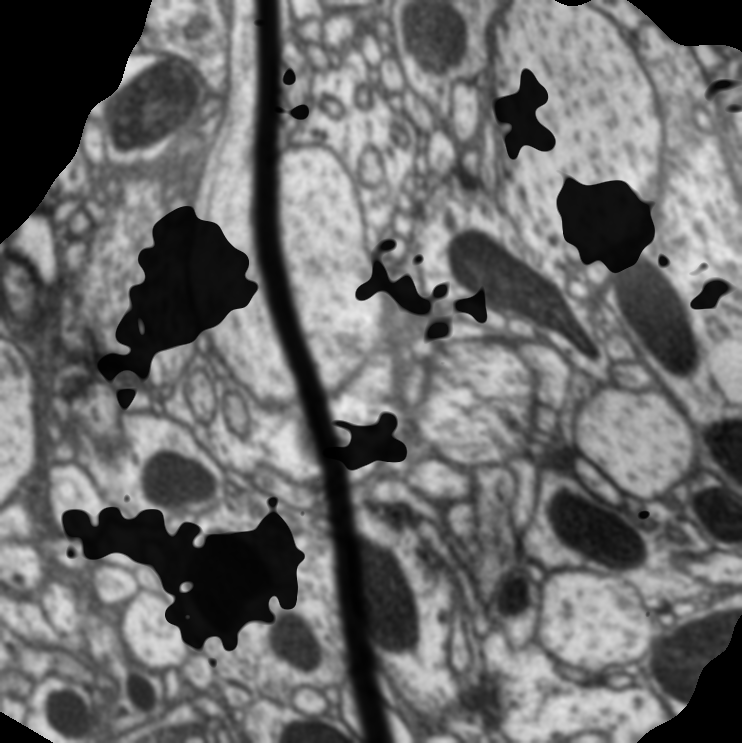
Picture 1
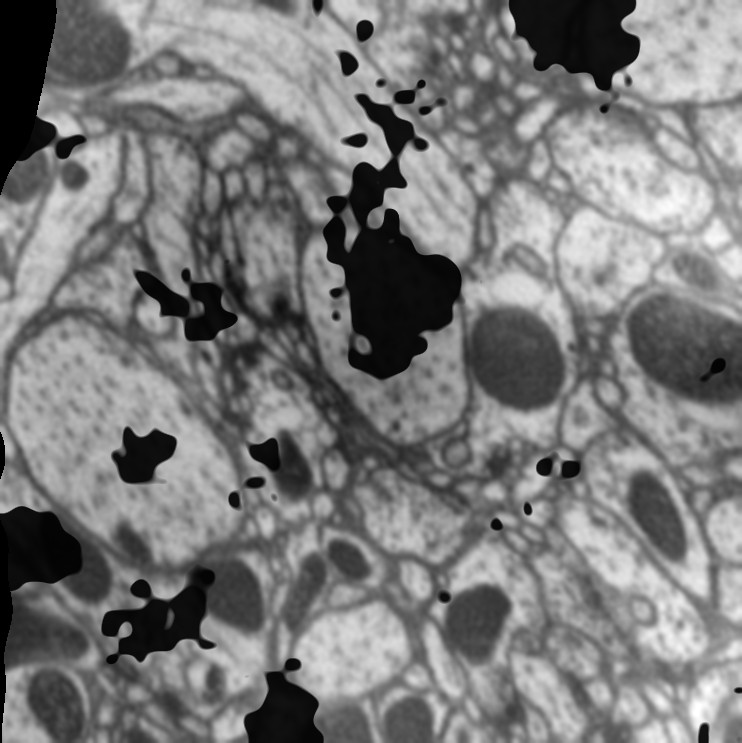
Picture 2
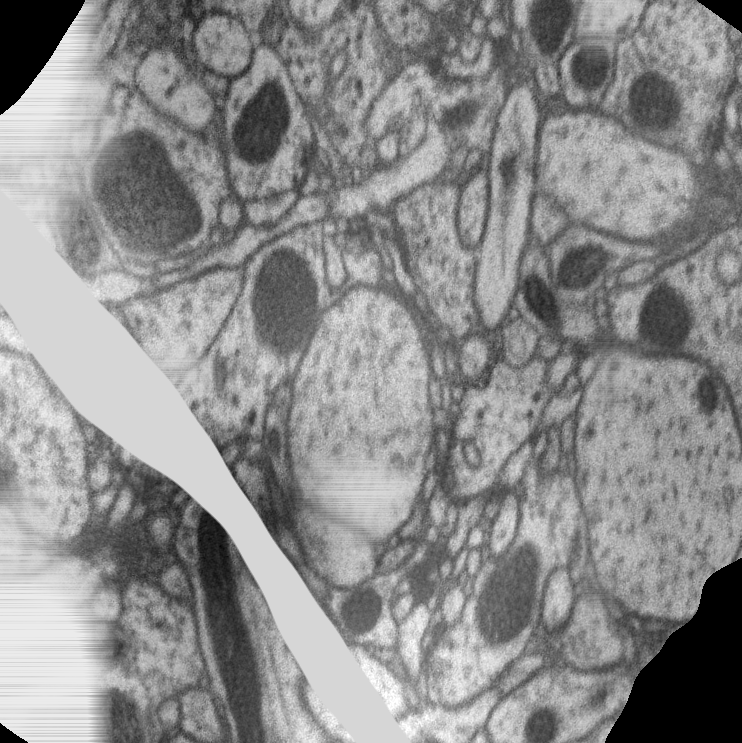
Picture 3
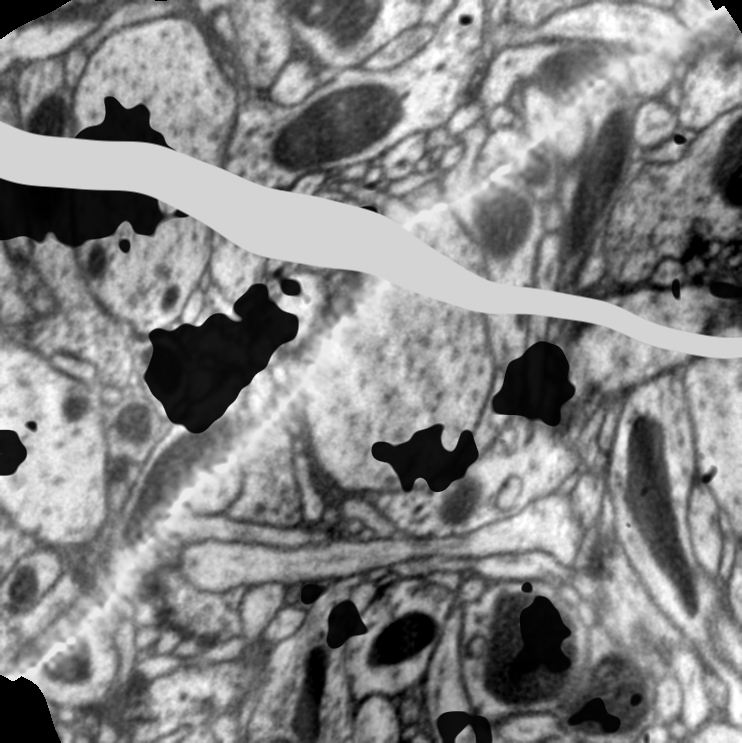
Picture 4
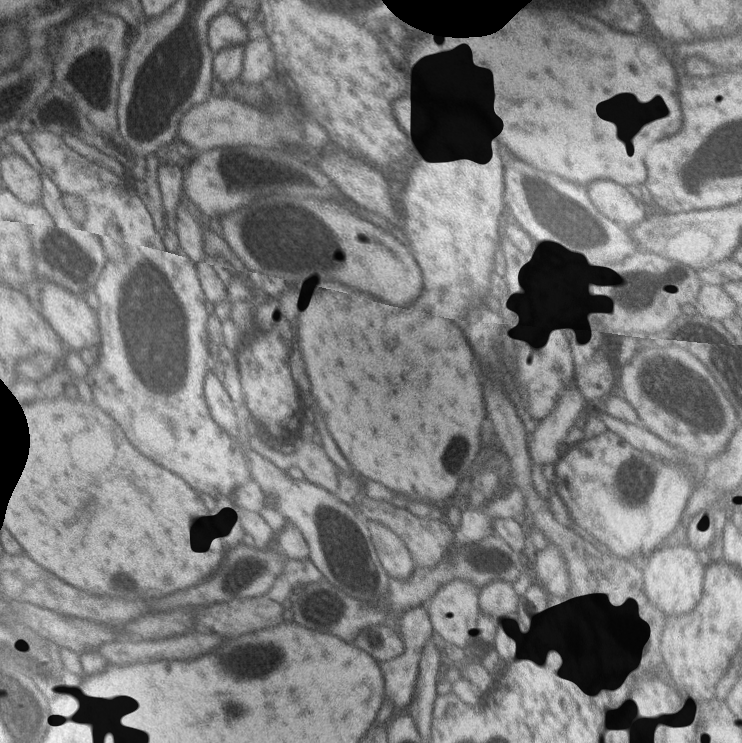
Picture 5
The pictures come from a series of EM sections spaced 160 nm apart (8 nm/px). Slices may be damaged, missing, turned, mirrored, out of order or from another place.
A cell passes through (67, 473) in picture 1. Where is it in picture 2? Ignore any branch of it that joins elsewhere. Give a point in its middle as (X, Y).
(685, 156)

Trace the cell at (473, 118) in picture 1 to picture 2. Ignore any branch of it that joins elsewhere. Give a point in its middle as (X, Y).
(152, 313)

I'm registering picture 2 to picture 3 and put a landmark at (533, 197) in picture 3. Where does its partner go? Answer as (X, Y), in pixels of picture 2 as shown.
(383, 607)

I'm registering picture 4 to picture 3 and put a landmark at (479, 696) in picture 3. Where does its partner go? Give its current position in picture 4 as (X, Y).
(432, 44)

